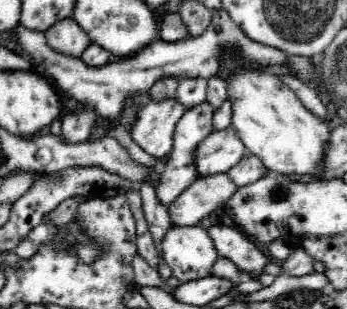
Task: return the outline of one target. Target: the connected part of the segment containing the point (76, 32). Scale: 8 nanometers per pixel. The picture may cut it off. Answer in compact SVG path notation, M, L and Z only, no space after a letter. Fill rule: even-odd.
M73 16L62 19L44 32L49 47L75 57L81 57L85 48L91 43L90 37Z

